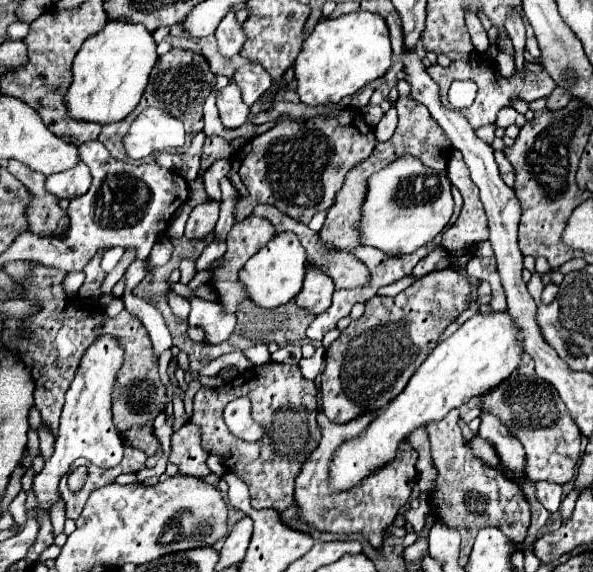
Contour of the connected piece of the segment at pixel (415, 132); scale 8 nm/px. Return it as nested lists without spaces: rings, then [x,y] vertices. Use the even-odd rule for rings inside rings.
[[[398,98],[396,108],[398,108],[398,128],[396,128],[396,132],[390,140],[380,142],[372,150],[372,156],[370,156],[372,158],[372,168],[370,168],[370,172],[374,174],[374,172],[382,170],[384,166],[388,166],[392,160],[400,158],[402,154],[410,154],[410,156],[422,160],[426,166],[442,172],[448,164],[448,154],[452,152],[452,144],[450,144],[448,136],[444,136],[444,130],[432,120],[428,108],[424,108],[424,104],[420,104],[412,98]],[[380,154],[390,154],[390,156],[384,160],[384,156],[380,156]]]

